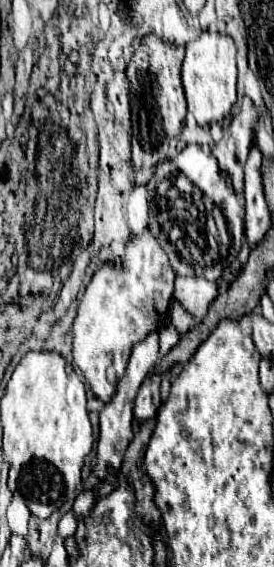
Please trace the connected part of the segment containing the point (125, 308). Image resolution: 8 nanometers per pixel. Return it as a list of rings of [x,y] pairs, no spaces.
[[[144,233],[128,241],[122,265],[102,265],[86,287],[74,319],[72,357],[100,401],[108,403],[114,397],[134,343],[142,341],[150,331],[156,331],[168,315],[174,277],[166,251],[150,233]]]

